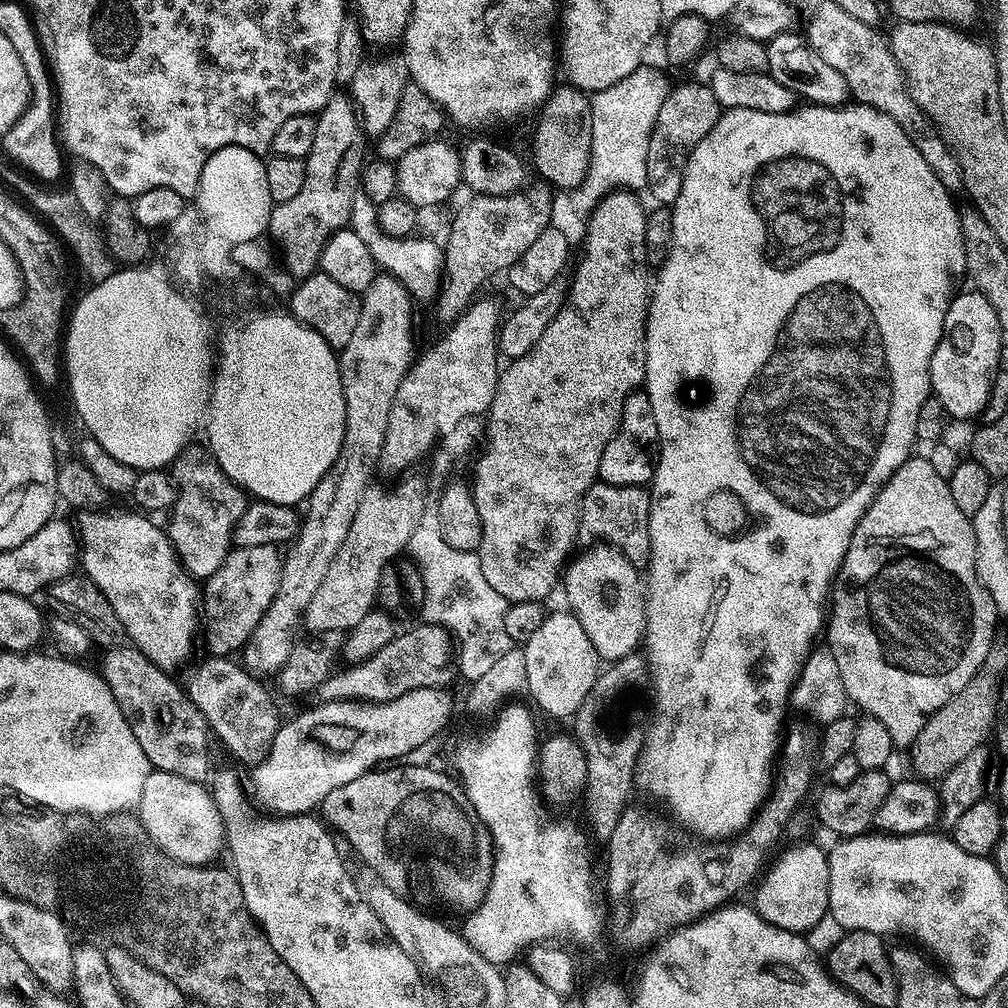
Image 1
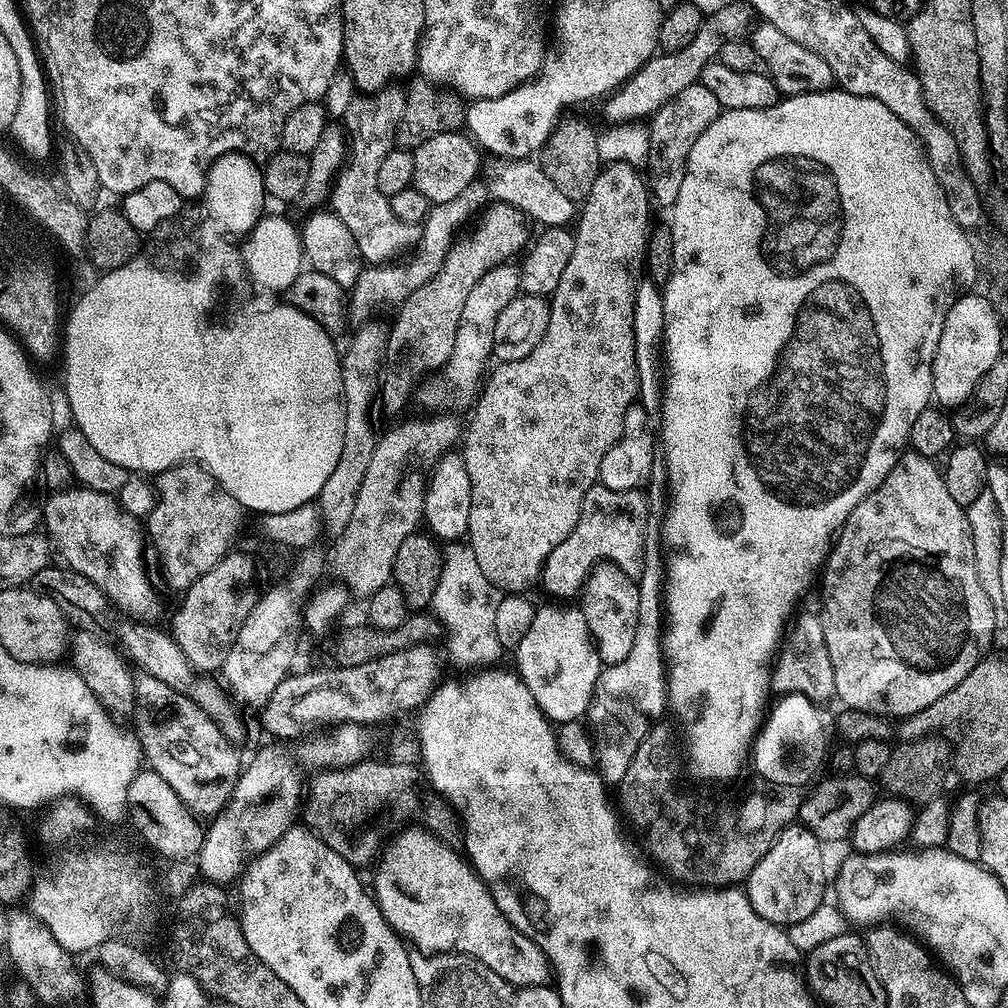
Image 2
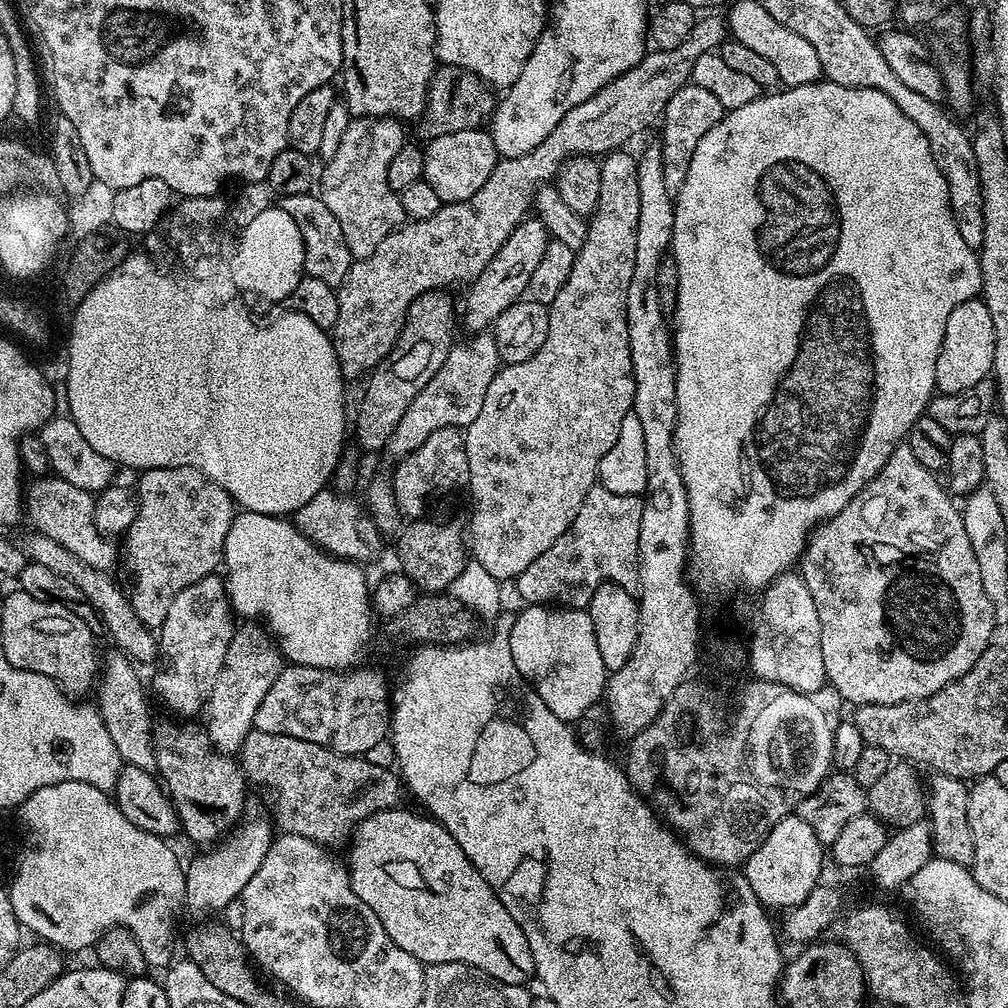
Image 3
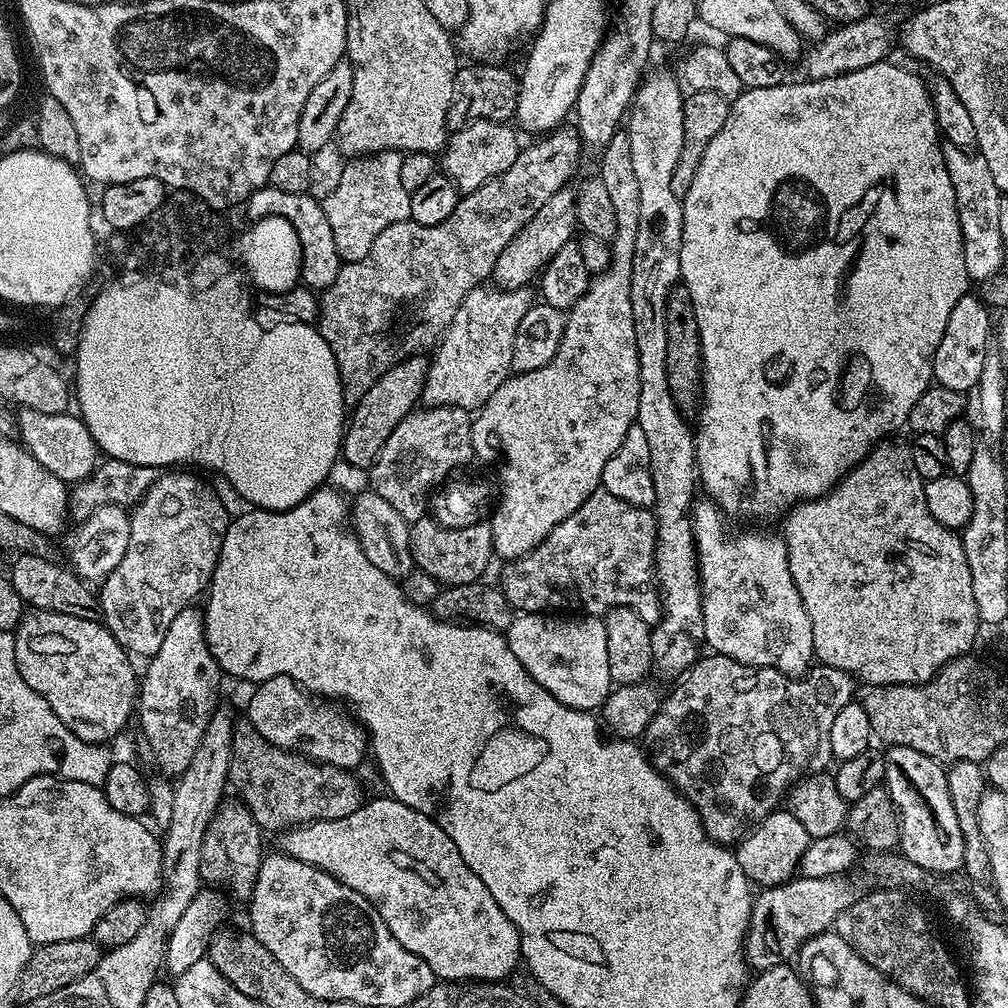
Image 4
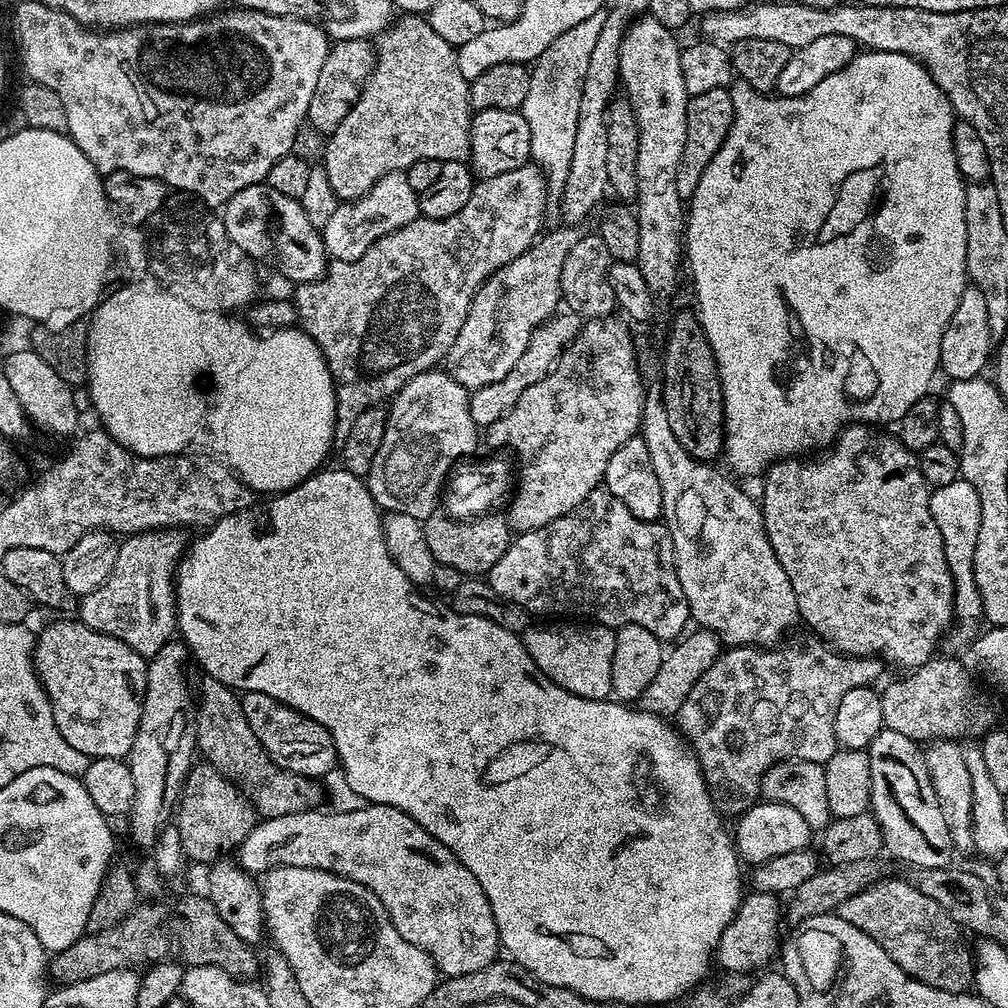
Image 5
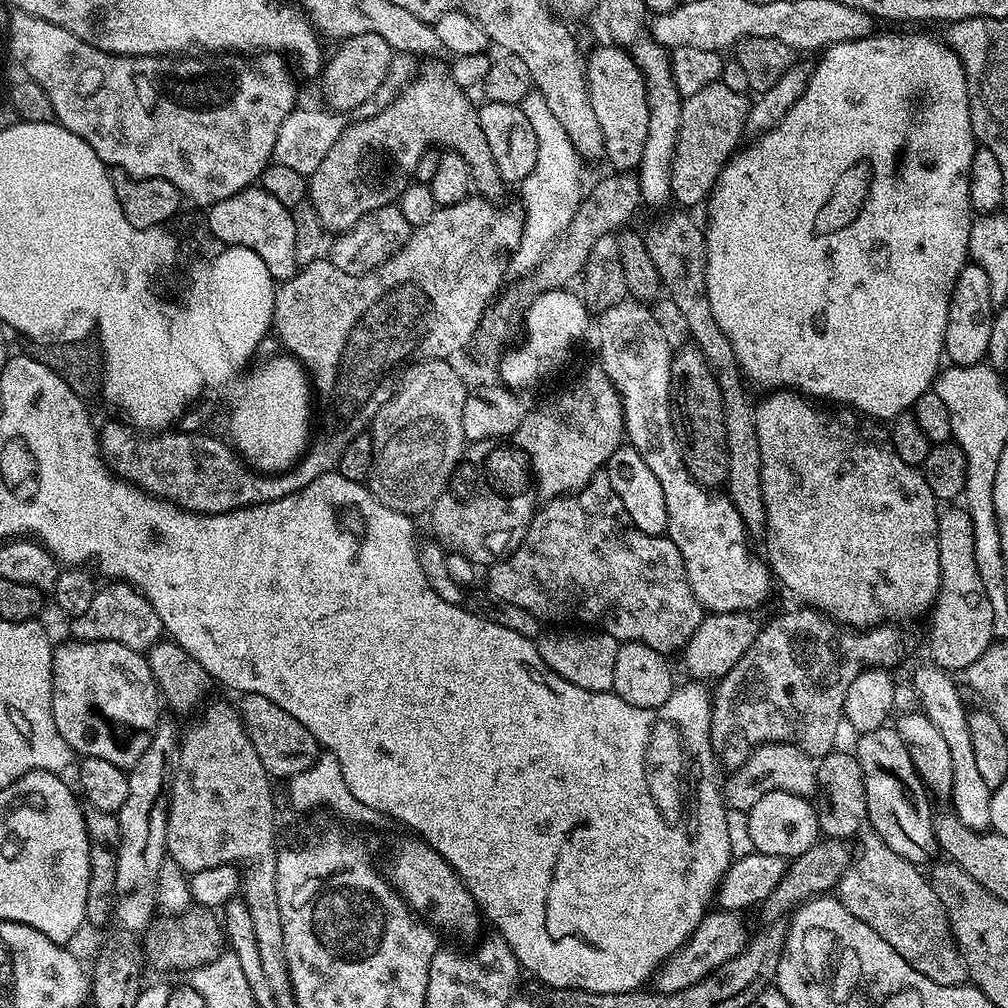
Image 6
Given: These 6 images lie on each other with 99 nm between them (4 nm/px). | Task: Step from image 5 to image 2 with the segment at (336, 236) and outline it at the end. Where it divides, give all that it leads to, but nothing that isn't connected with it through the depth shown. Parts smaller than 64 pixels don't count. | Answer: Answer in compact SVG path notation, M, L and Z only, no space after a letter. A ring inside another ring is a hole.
M387 86L371 94L358 94L344 111L342 124L350 147L330 197L331 211L336 213L346 230L354 234L360 256L372 266L389 263L393 258L403 257L409 250L415 249L420 243L422 231L421 225L398 222L390 210L388 197L378 190L378 165L382 163L382 158L386 158L386 154L392 152L398 122L402 122L402 110L406 110L405 89L394 87Z

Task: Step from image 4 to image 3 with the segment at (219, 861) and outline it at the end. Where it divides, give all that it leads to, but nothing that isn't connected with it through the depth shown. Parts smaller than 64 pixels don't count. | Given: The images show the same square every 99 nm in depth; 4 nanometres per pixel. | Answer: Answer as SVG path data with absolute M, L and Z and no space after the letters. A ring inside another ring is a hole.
M172 722L155 729L156 772L178 817L179 827L196 844L212 846L224 839L245 815L244 769L231 755L215 751L203 727Z

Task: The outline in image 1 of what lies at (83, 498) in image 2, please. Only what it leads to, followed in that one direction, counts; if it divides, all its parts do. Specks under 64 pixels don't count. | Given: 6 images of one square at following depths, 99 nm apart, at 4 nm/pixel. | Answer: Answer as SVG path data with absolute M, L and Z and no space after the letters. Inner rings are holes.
M84 510L79 513L78 523L78 560L83 575L106 594L106 602L114 606L118 622L122 622L124 635L131 647L137 648L150 662L160 668L173 670L180 668L192 652L192 639L196 636L196 616L198 620L198 584L184 568L176 548L168 538L163 527L155 524L155 519L134 512L106 512L107 510Z

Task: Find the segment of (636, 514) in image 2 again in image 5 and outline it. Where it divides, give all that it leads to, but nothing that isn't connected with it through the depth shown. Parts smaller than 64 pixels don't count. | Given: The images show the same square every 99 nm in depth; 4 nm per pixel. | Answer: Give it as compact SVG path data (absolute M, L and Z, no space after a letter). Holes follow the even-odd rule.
M603 486L590 490L570 514L562 514L562 518L554 518L554 522L538 530L519 533L506 554L502 554L486 573L486 581L496 595L517 603L536 618L551 612L561 612L564 615L561 617L568 618L571 612L581 612L584 615L581 617L613 630L627 624L642 626L662 642L675 641L690 624L686 594L682 594L682 582L676 573L674 542L667 523L634 518L626 505L618 502Z

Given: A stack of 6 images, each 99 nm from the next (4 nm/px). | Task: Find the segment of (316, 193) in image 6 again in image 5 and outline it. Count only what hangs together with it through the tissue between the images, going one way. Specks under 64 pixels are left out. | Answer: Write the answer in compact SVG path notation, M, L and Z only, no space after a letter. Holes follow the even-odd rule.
M404 14L381 32L374 44L376 65L372 67L370 78L350 114L338 122L338 126L327 137L322 166L337 201L356 200L378 178L391 172L402 172L419 160L468 160L470 154L470 130L474 109L468 101L470 81L462 76L456 61L456 48L446 42L428 25L420 14Z

